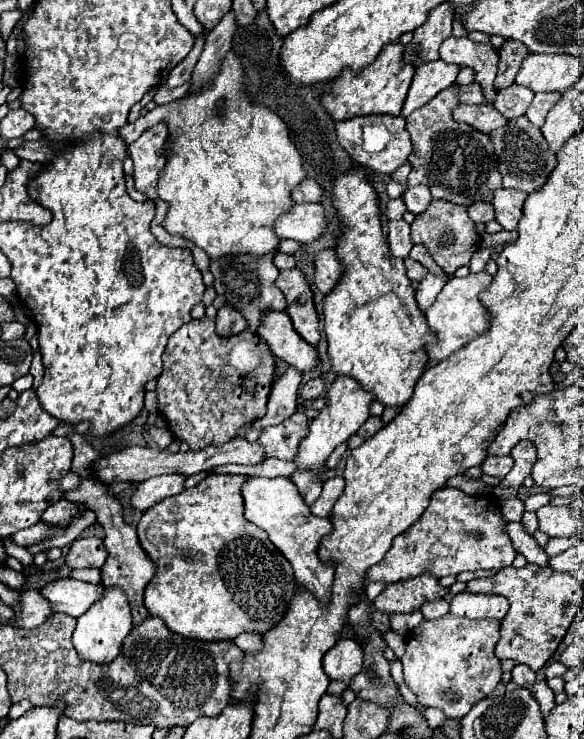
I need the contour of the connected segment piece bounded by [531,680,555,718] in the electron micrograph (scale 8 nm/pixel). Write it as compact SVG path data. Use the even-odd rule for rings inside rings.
M541 680L541 682L537 682L533 688L533 694L535 694L535 698L537 698L537 702L541 704L541 710L543 710L543 716L547 718L549 714L551 714L551 710L553 710L553 706L555 706L555 694L551 692L551 688L547 686L547 682L545 680Z

